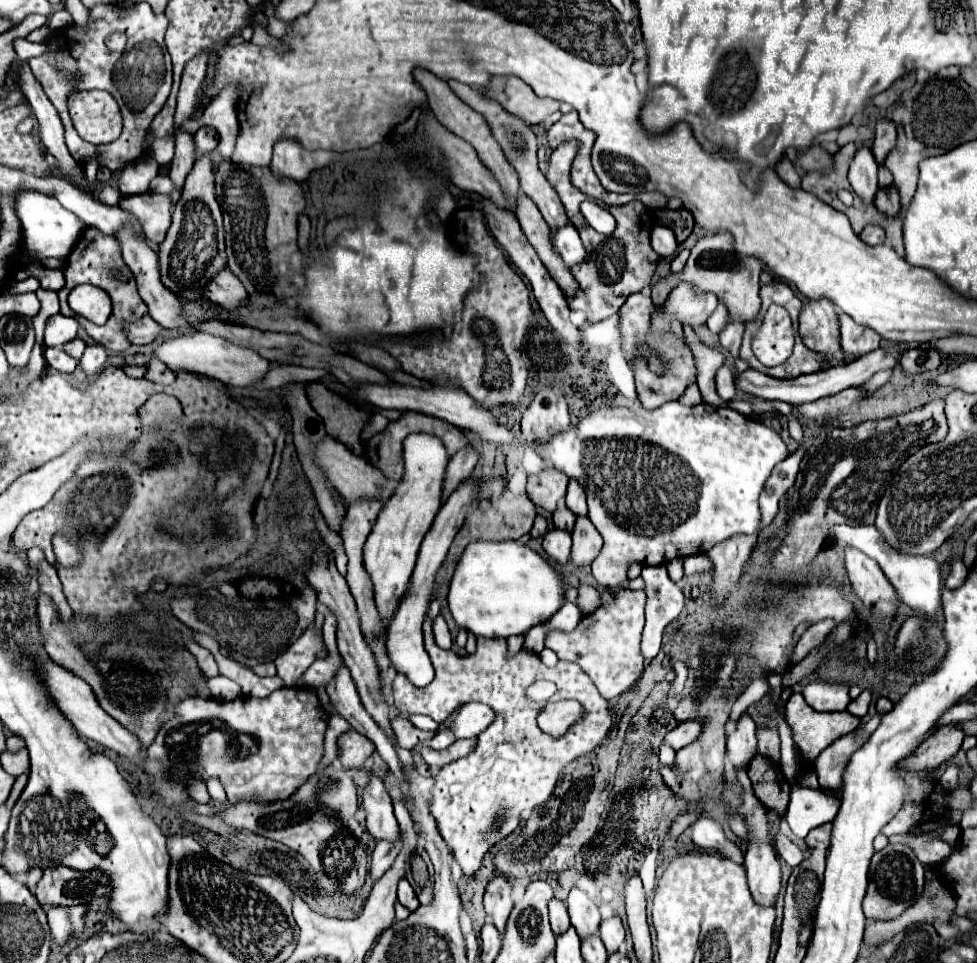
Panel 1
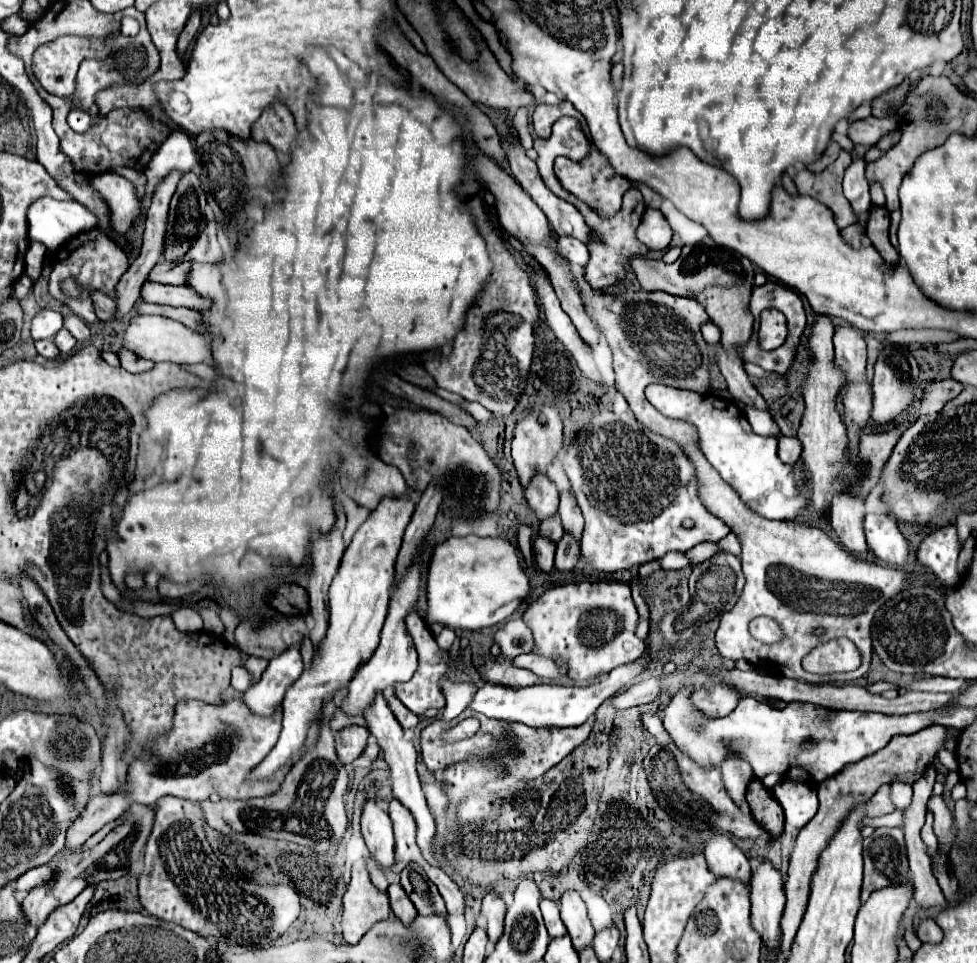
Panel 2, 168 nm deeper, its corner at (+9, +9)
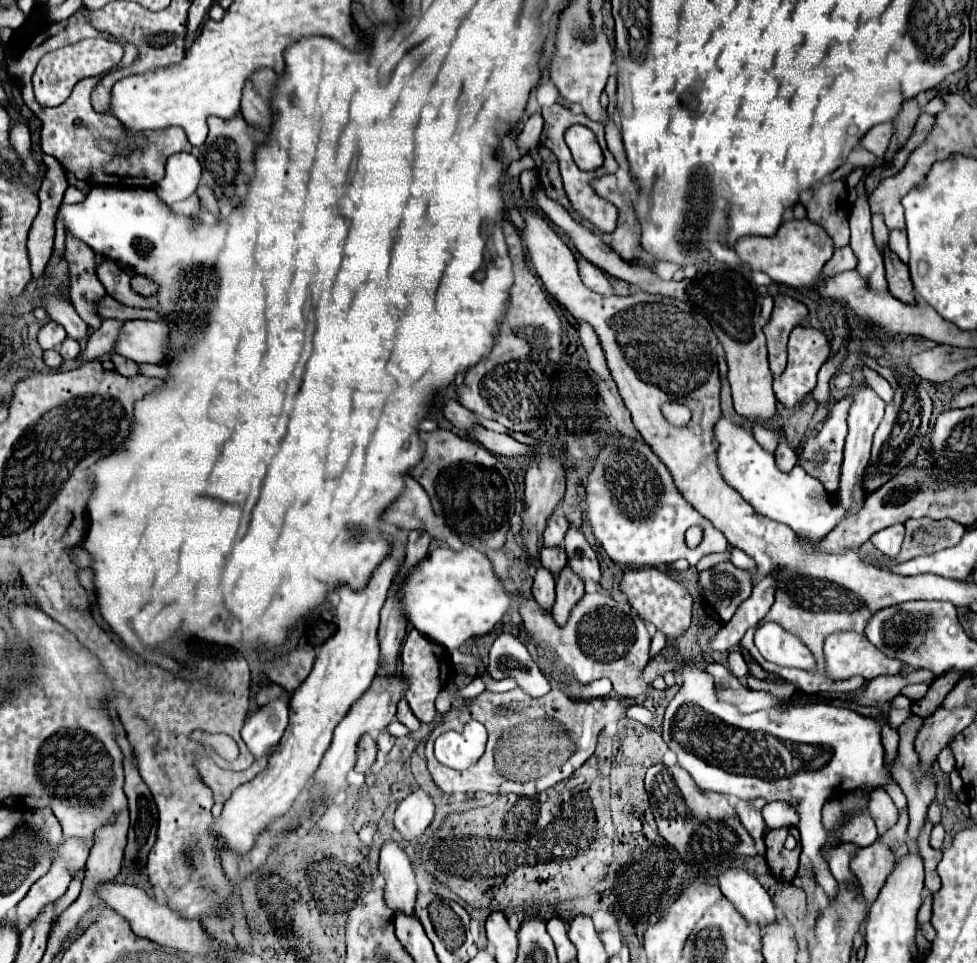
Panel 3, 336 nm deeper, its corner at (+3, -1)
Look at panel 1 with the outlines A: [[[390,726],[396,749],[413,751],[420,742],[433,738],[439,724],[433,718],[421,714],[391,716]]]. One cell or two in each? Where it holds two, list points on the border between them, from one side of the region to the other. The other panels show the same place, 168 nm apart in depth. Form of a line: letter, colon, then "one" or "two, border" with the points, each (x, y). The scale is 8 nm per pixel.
A: two, border (403, 716), (417, 727), (434, 732)

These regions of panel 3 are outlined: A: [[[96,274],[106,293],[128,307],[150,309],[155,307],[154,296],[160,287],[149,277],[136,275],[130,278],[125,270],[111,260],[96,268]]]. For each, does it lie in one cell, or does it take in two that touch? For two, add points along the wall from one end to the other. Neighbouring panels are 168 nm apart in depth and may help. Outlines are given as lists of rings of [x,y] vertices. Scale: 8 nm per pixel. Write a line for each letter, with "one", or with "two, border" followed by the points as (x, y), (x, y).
A: two, border (131, 279), (130, 285), (135, 290), (152, 297)

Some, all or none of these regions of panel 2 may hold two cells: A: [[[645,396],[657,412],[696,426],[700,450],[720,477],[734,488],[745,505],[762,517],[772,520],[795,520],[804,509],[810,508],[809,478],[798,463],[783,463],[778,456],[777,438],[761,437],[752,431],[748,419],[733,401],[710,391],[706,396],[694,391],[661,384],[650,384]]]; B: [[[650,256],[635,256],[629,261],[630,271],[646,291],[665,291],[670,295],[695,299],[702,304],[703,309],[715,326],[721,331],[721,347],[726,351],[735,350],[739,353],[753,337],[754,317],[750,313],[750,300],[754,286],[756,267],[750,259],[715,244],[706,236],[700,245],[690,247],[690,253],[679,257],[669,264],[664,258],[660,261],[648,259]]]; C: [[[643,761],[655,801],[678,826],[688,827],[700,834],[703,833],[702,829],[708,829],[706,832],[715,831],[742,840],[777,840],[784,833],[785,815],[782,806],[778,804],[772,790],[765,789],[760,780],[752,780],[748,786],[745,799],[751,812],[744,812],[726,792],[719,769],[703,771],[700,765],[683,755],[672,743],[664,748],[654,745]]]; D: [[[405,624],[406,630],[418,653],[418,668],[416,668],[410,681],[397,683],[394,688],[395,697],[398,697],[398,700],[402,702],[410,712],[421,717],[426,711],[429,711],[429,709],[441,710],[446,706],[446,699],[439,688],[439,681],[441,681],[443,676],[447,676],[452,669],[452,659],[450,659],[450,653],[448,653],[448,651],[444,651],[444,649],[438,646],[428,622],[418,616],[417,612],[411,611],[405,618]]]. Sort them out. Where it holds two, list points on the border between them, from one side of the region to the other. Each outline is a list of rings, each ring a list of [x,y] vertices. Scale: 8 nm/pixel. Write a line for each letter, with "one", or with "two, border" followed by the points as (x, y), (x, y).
A: one
B: one
C: two, border (751, 812), (752, 817), (771, 839)
D: one

